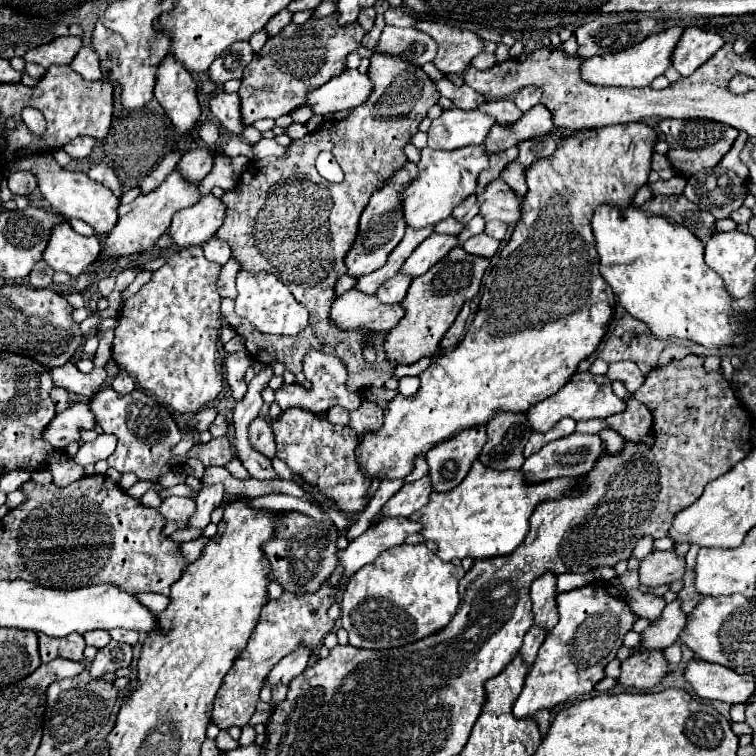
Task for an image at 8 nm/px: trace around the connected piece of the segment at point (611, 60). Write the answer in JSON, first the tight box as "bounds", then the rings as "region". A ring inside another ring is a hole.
{"bounds":[580,26,684,88],"region":[[[679,26],[666,28],[664,32],[652,34],[644,42],[640,42],[624,52],[584,58],[582,66],[580,66],[580,78],[584,78],[584,82],[592,82],[598,86],[630,86],[630,88],[648,86],[656,76],[664,74],[664,70],[670,66],[670,54],[680,40],[683,31],[684,29]]]}

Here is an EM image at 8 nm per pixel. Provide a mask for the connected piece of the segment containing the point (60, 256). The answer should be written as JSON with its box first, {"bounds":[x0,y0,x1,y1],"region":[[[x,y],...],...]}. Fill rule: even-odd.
{"bounds":[42,222,100,276],"region":[[[62,222],[52,230],[52,238],[42,254],[42,260],[60,272],[68,272],[70,276],[78,276],[90,262],[100,254],[100,238],[98,236],[80,236],[70,228],[68,222]]]}

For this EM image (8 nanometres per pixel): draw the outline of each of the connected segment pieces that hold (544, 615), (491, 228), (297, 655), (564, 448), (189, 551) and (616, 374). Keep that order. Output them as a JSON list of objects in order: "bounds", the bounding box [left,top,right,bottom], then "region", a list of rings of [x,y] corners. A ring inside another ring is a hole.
[{"bounds":[530,574,558,630],"region":[[[544,574],[530,586],[530,600],[532,600],[532,612],[534,612],[534,624],[552,630],[558,622],[556,612],[556,576]]]},{"bounds":[484,220,508,240],"region":[[[492,220],[492,222],[488,222],[488,224],[486,224],[484,232],[486,232],[488,236],[496,238],[496,240],[504,240],[504,236],[506,236],[506,228],[508,228],[508,224],[498,222],[498,220]]]},{"bounds":[260,648,310,702],"region":[[[298,648],[296,652],[284,656],[274,666],[274,670],[264,678],[264,684],[262,684],[262,690],[260,690],[260,700],[270,702],[272,700],[272,688],[280,686],[280,684],[284,684],[284,686],[290,684],[292,678],[296,678],[304,672],[308,660],[310,660],[310,650],[304,650],[304,648]]]},{"bounds":[520,434,606,484],"region":[[[570,434],[566,438],[560,438],[560,440],[546,444],[542,450],[538,450],[530,458],[526,458],[520,472],[524,474],[528,484],[536,484],[536,482],[552,480],[552,478],[562,478],[562,476],[578,478],[578,476],[586,474],[588,470],[592,470],[594,462],[598,460],[598,456],[604,450],[606,450],[606,446],[598,434]]]},{"bounds":[182,536,208,562],"region":[[[200,536],[200,538],[196,538],[196,540],[182,542],[184,560],[186,560],[186,562],[194,562],[194,560],[200,556],[200,552],[202,552],[202,548],[204,548],[206,544],[208,544],[208,538],[204,538],[204,536]]]},{"bounds":[606,360,644,392],"region":[[[624,360],[622,362],[612,362],[608,366],[606,376],[610,378],[610,382],[620,380],[628,388],[628,392],[636,392],[644,382],[644,374],[638,370],[638,366],[634,362],[624,362]]]}]

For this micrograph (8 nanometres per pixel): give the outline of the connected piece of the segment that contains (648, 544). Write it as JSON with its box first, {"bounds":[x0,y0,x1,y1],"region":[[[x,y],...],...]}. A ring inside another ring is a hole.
{"bounds":[632,536,652,560],"region":[[[644,536],[642,540],[638,540],[636,548],[632,550],[632,556],[634,556],[636,560],[642,560],[650,550],[652,550],[652,536]]]}

